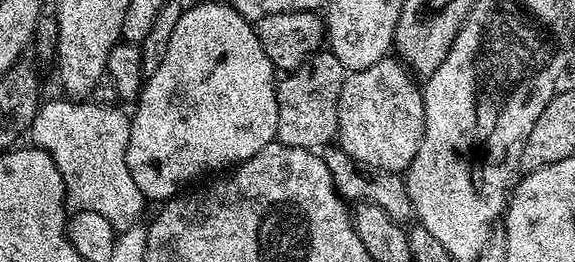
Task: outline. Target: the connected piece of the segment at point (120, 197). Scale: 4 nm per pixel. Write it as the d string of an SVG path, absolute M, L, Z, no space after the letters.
M60 98L38 106L27 135L33 138L32 146L46 151L55 161L65 186L66 208L70 212L99 213L118 229L136 224L147 200L127 169L130 116L124 115L117 105L105 107L102 103Z

